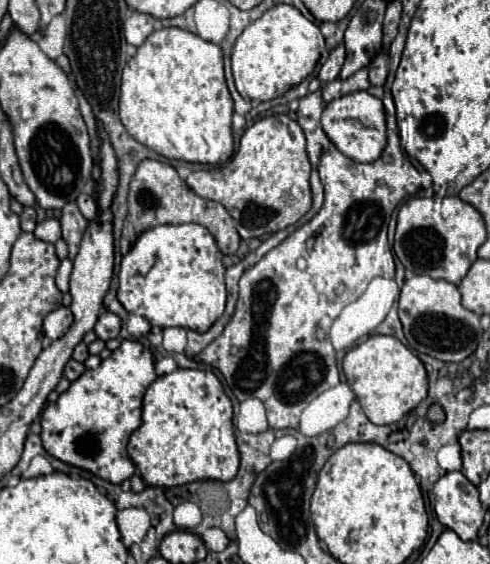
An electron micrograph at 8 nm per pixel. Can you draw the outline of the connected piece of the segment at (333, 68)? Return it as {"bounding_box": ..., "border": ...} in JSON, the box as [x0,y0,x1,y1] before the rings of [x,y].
{"bounding_box":[318,44,344,82],"border":[[[338,44],[338,46],[330,52],[330,58],[322,64],[322,68],[320,68],[320,72],[318,72],[318,78],[320,78],[322,82],[332,82],[332,80],[336,80],[336,76],[338,76],[338,72],[340,72],[342,64],[344,64],[344,44]]]}

